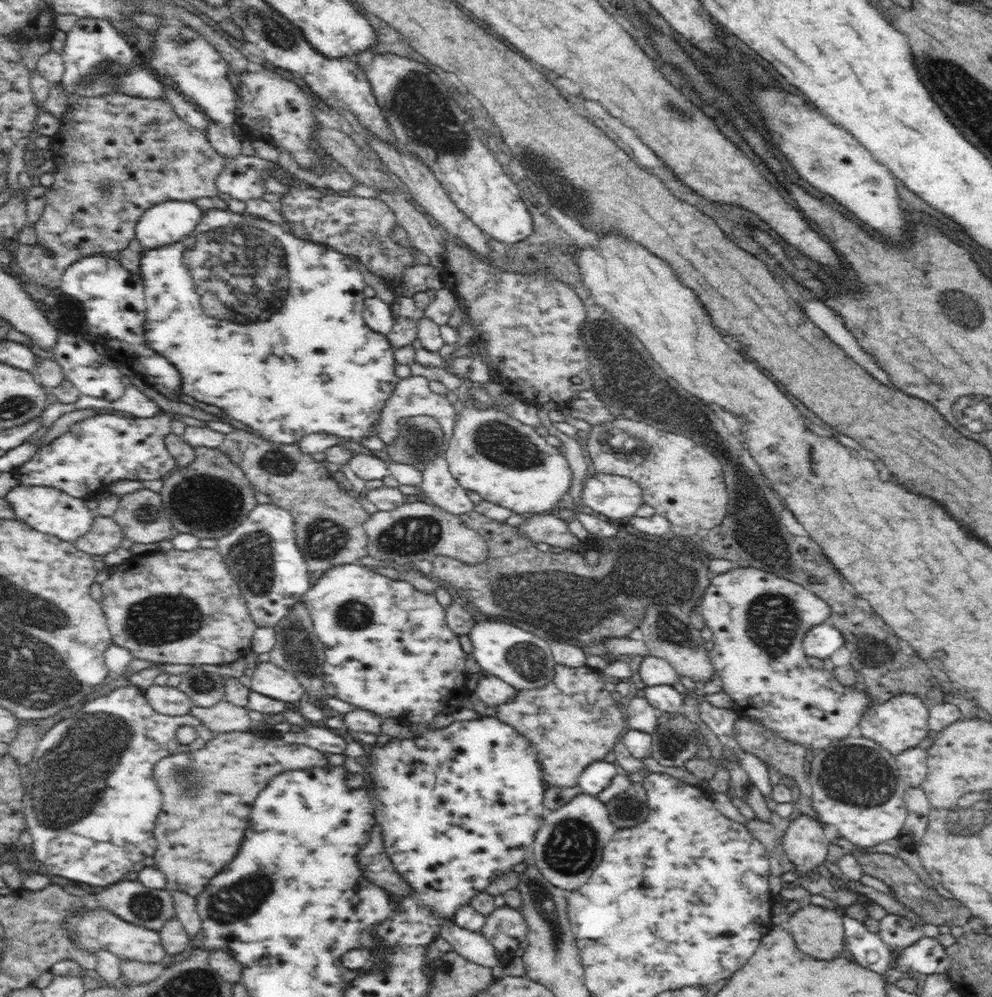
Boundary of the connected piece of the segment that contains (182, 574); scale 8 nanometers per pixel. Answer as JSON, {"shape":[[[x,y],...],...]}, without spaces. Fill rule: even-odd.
{"shape":[[[198,548],[192,552],[172,550],[158,556],[138,556],[128,564],[108,570],[108,580],[100,584],[102,612],[108,620],[112,644],[122,646],[134,660],[148,664],[178,664],[178,666],[222,666],[232,664],[250,652],[252,636],[258,630],[254,618],[240,594],[236,578],[226,568],[218,550]]]}

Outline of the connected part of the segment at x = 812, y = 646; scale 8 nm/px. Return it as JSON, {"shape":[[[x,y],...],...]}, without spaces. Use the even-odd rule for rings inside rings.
{"shape":[[[828,624],[812,626],[804,636],[804,652],[808,658],[820,658],[820,660],[832,658],[842,646],[844,646],[842,634]]]}

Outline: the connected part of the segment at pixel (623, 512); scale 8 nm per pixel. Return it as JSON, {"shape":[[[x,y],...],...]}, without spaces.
{"shape":[[[590,470],[582,486],[582,502],[606,518],[622,520],[632,518],[636,510],[644,504],[640,486],[628,476],[598,474]]]}

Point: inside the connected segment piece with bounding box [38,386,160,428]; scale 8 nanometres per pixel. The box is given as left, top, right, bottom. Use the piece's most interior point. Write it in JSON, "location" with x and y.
{"location":[133,401]}

